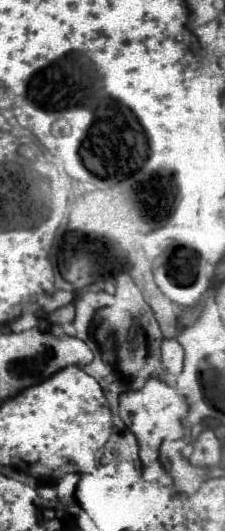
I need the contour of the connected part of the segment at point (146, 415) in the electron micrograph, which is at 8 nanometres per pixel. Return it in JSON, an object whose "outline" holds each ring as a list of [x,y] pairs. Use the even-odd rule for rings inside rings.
{"outline":[[[151,378],[147,380],[147,384],[141,390],[133,390],[133,392],[123,392],[119,396],[119,416],[125,422],[125,426],[137,436],[139,442],[139,456],[143,462],[143,480],[147,482],[155,482],[159,486],[171,486],[171,478],[169,474],[163,470],[163,466],[159,464],[159,444],[165,438],[181,438],[183,436],[183,424],[181,418],[187,414],[187,406],[181,402],[179,394],[175,392],[175,388],[167,386],[165,382]]]}

